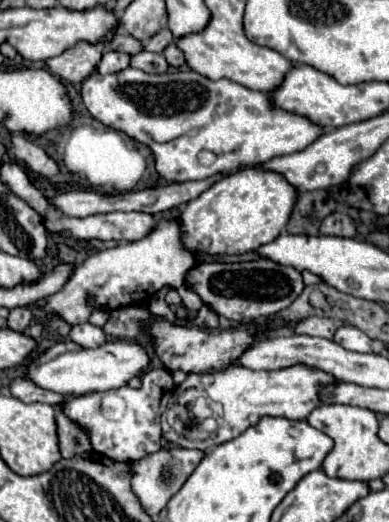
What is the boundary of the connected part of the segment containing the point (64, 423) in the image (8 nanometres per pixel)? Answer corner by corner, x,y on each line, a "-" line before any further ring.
56,412
56,424
58,424
58,442
62,458
72,458
76,454
92,450
86,432
80,430
76,424
72,424
72,420
68,420
62,412

